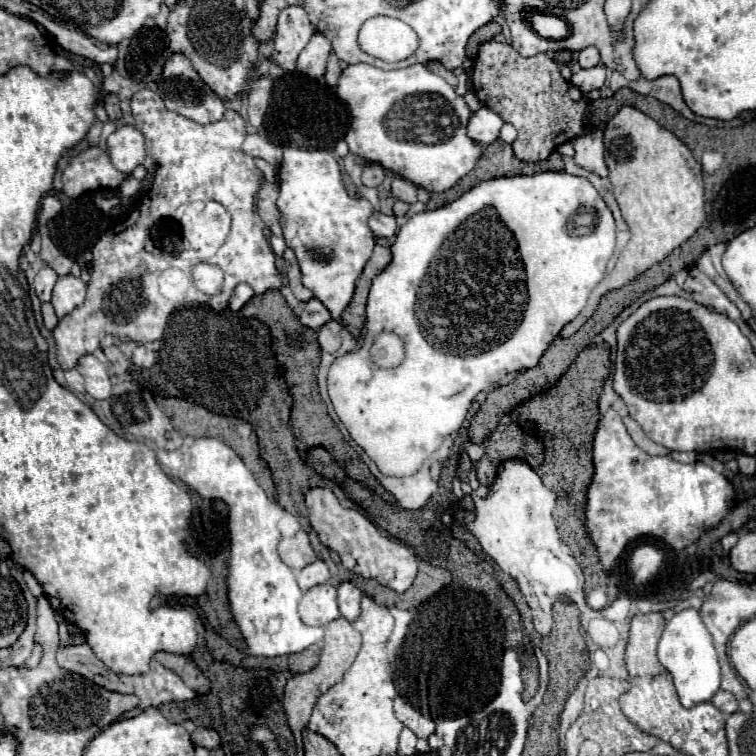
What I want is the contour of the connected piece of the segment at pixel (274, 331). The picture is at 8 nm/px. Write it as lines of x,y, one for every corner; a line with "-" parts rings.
267,290
265,294
253,296
247,302
245,312
253,314
257,320
261,320
263,324
267,324
269,330
271,330
273,352
275,352
277,360
283,364
283,368
285,368
285,382
287,382
289,392
293,396
291,430
293,430
295,438
303,440
307,446
325,446
325,450
335,458
335,462
353,480
361,482
363,486
367,486
375,494
379,494
385,502
395,504
395,498
377,482
377,478
369,472
369,468
365,466
365,462
361,462
361,458
357,456
357,452
343,440
339,428
335,426
335,422
329,418
329,414
325,410
325,402
321,400
319,388
317,388
317,366
319,366
319,356
321,356
321,348
317,344
317,332
309,330
307,326
303,326
299,322
299,318
295,316
295,312
285,304
285,298
281,296
279,290

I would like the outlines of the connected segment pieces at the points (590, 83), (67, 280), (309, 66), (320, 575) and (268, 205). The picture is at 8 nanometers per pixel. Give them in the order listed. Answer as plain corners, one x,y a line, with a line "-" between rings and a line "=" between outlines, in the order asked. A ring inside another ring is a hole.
595,66
589,70
579,70
573,74
571,84
577,86
585,94
591,90
599,90
605,84
605,70
601,66
=
65,276
65,278
57,280
57,284
53,288
51,304
53,304
59,320
85,302
85,290
87,290
85,284
75,276
=
313,34
309,44
303,48
303,52
297,58
297,70
315,80
323,78
331,50
333,46
323,34
=
315,560
313,564
309,564
297,572
297,584
303,592
307,592
309,588
313,588
317,584
325,584
325,582
329,582
329,570
323,560
=
263,182
261,190
259,190
259,194
257,194
257,212
259,212
261,220
269,226
269,230
271,230
275,236
281,236
279,212
277,212
277,206
275,206
277,194
279,194
279,186
277,186
277,184

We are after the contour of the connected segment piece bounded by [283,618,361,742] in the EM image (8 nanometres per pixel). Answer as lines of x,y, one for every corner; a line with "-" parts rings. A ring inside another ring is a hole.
337,618
325,626
325,638
323,638
323,650
321,650
319,664
305,674
295,674
289,678
285,692
283,692
283,708
287,714
289,728
291,728
297,742
301,740
301,732
309,722
309,716
311,716
311,710
313,710
317,698
343,678
345,670
353,664
353,660
355,660
353,656
357,656
359,648
361,648
361,634
351,626
349,620

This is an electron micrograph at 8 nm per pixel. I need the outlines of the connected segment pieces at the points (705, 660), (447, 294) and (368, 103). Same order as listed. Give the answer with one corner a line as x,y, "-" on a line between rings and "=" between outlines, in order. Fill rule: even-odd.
685,608
685,610
677,612
667,622
665,632
663,632
661,640
659,640
657,656
659,656
659,662
673,676
679,700
681,700
681,704
685,708
691,708
691,706
695,706
699,702
709,702
711,696
719,690
719,682
721,682
719,658
717,658
717,650
713,646
713,638
705,628
699,610
=
541,172
533,176
513,176
513,178
493,178
477,184
469,192
465,192
461,198
453,200
447,206
441,206
437,210
425,210
413,214
397,232
395,244
391,246
393,250
393,262
389,264
389,270
385,274
379,274
373,280
371,292
369,292
369,332
363,338
363,348
351,354
345,354
333,362
329,370
329,398
331,404
351,434
351,438
367,452
367,456
377,464
377,468
383,474
393,474
393,476
409,476
415,474
423,462
439,448
439,444
453,432
457,432
463,426
463,420
471,408
471,402
481,390
487,390
489,386
497,384
505,374
509,372
519,372
537,366
539,358
547,350
547,346
559,336
561,328
571,322
573,318
579,316
579,312
585,308
589,294
593,288
603,280
607,262
613,254
615,248
615,220
597,190
579,176
569,176
565,172
-
499,220
505,224
507,230
499,230
-
381,332
393,332
405,342
405,360
397,368
389,370
377,370
371,374
371,362
367,362
367,352
375,342
375,336
=
349,64
339,78
337,96
351,110
351,124
345,136
351,154
377,162
427,192
445,192
455,186
473,170
483,152
483,146
477,146
465,134
471,114
465,100
423,64
403,70

